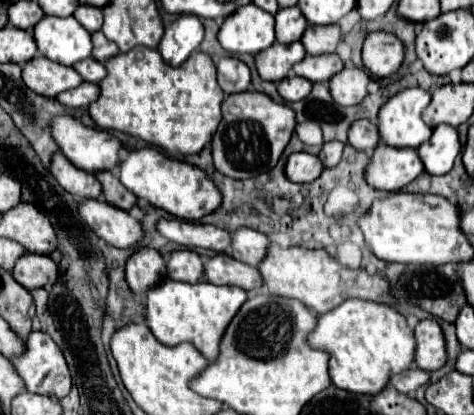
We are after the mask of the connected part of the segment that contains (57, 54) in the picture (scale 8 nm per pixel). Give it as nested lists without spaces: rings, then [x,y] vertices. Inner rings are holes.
[[[44,16],[32,30],[38,52],[58,64],[72,66],[92,52],[90,32],[74,16]]]

